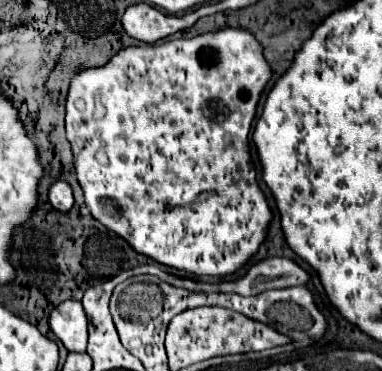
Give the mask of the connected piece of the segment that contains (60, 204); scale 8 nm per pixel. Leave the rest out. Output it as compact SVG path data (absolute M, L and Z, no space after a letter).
M53 182L49 192L47 192L47 200L51 202L51 206L59 212L67 212L73 206L73 192L71 186L67 182Z

